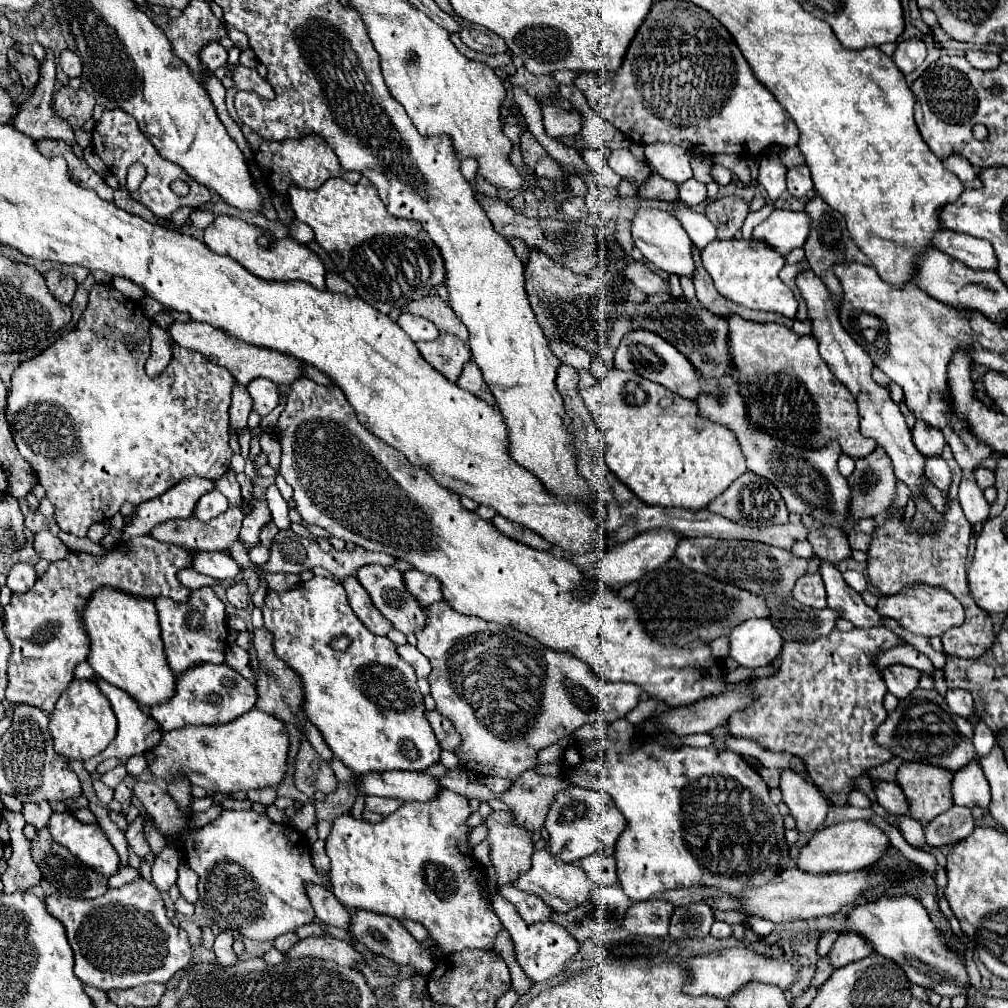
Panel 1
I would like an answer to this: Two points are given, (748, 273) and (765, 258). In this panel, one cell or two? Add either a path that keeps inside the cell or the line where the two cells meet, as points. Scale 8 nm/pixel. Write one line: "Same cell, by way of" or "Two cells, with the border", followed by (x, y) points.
Same cell, by way of (756, 270)

